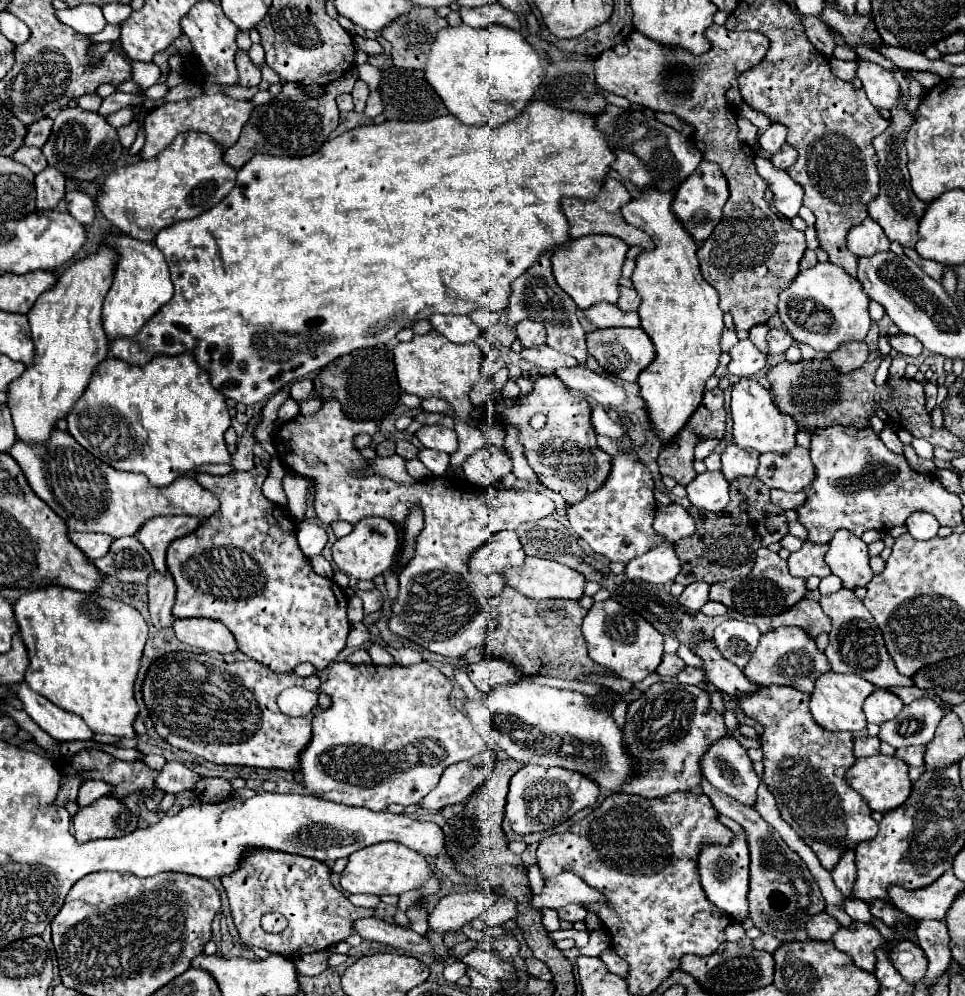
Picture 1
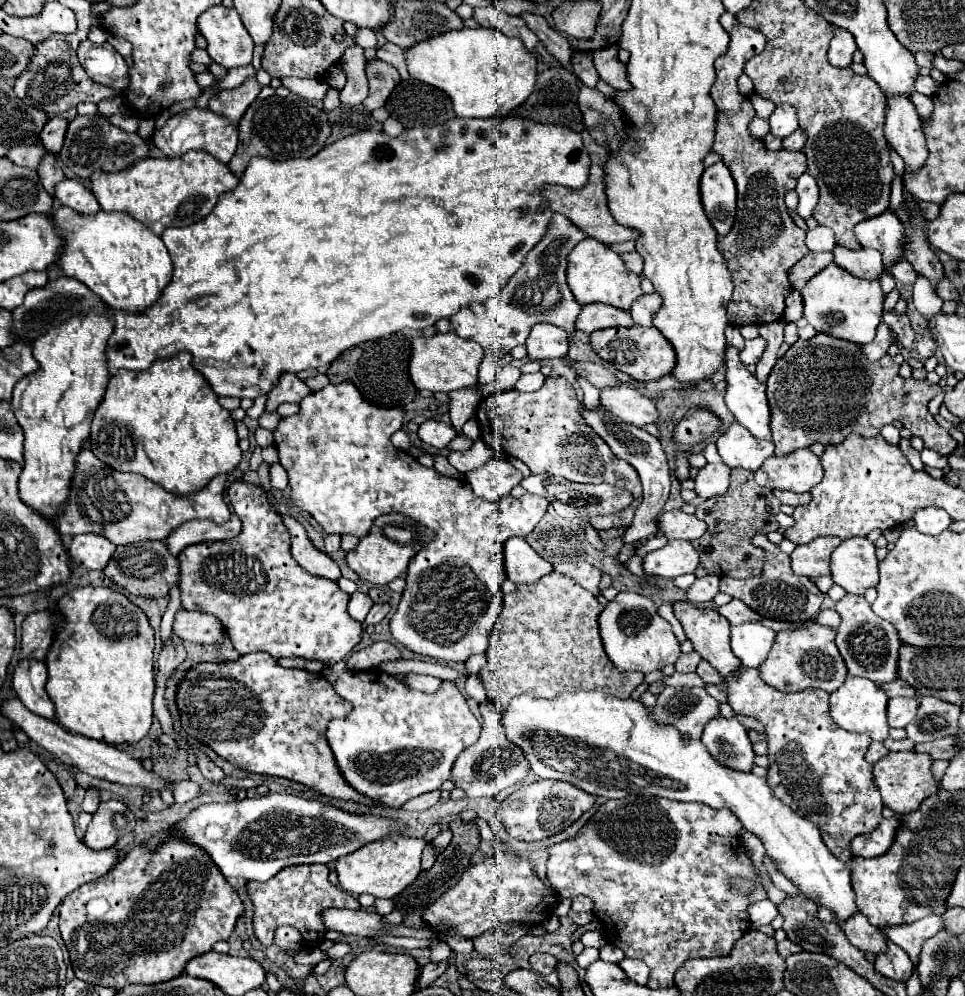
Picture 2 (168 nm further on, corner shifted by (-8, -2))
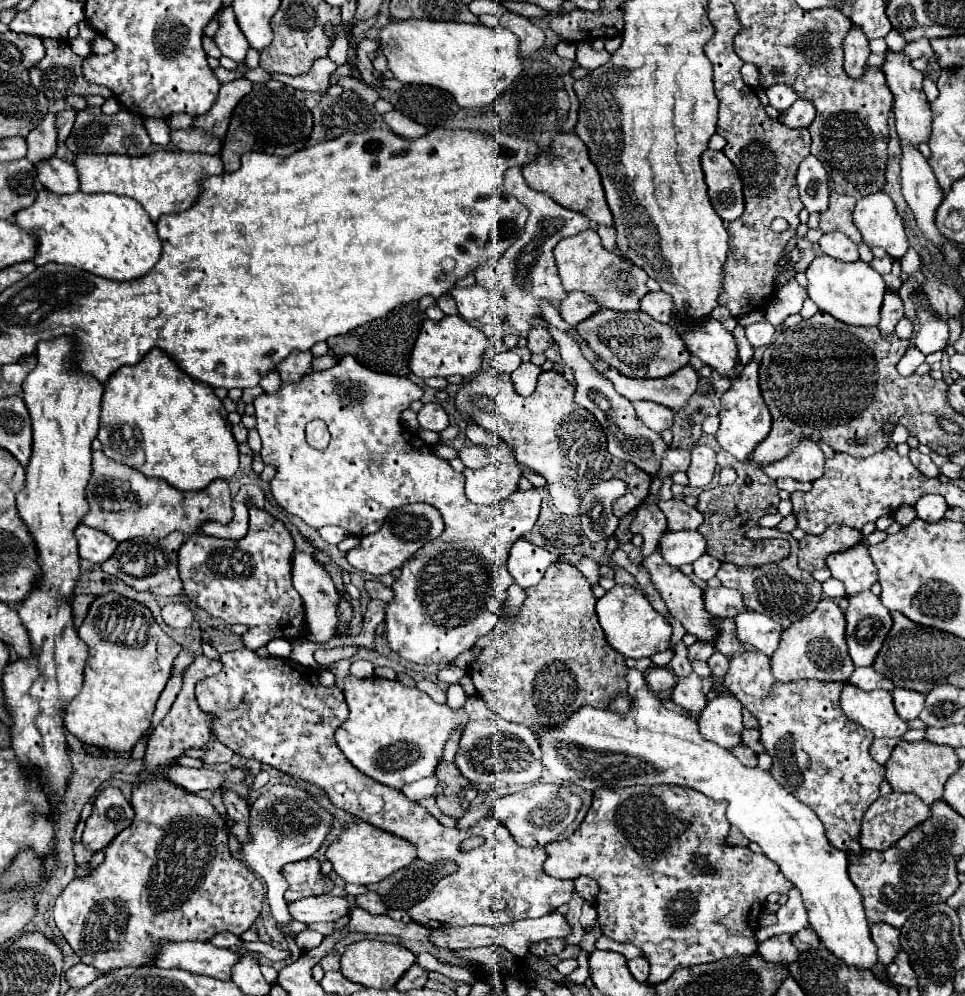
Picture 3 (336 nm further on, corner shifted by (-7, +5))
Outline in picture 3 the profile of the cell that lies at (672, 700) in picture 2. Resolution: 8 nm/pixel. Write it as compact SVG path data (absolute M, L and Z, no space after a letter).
M691 672L689 676L683 676L673 688L673 702L689 710L693 718L699 718L703 706L707 704L707 692L711 690L711 686L713 686L711 676L701 678L695 672Z

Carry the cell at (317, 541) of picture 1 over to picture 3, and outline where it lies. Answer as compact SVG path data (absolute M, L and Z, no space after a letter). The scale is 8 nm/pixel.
M323 526L319 528L319 534L323 536L323 540L327 540L329 544L339 544L341 540L345 540L349 534L347 530L339 528L339 526Z

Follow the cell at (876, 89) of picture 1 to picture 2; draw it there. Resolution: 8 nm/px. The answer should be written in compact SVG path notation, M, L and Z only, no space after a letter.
M906 95L886 97L886 141L904 159L908 171L916 171L928 157L922 123L914 103Z

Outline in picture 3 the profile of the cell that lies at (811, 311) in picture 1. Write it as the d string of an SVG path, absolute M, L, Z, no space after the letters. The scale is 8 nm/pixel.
M819 256L807 268L809 298L819 310L829 312L833 318L851 326L877 326L881 320L881 302L885 294L885 282L867 262L839 262L835 258Z

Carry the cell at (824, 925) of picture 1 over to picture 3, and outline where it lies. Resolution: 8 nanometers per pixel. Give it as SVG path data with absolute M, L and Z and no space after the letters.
M873 924L871 936L873 936L877 950L879 950L879 962L885 964L885 966L891 964L901 950L899 930L893 928L893 926L887 926L887 924Z

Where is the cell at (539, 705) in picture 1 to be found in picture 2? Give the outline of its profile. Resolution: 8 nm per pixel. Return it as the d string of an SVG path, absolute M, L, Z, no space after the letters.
M576 691L576 693L560 693L554 699L542 699L532 697L530 693L522 693L510 701L510 705L504 711L504 729L506 737L520 745L524 751L524 757L530 765L530 771L538 775L540 779L558 779L568 781L586 793L606 797L606 799L622 799L626 795L656 795L676 801L696 801L710 805L714 809L728 807L744 825L746 831L754 833L766 849L766 855L770 855L774 861L778 861L782 873L792 879L798 889L814 897L818 905L824 905L836 913L836 921L848 919L852 913L856 913L854 893L850 887L850 869L846 863L838 861L828 853L826 845L822 843L820 831L812 821L792 813L788 805L778 801L766 779L760 779L752 773L740 773L734 769L728 769L724 765L718 765L716 759L704 749L700 741L682 741L680 733L672 727L660 727L652 721L648 707L644 707L640 701L632 699L618 699L614 695L606 693L594 693L594 691Z

